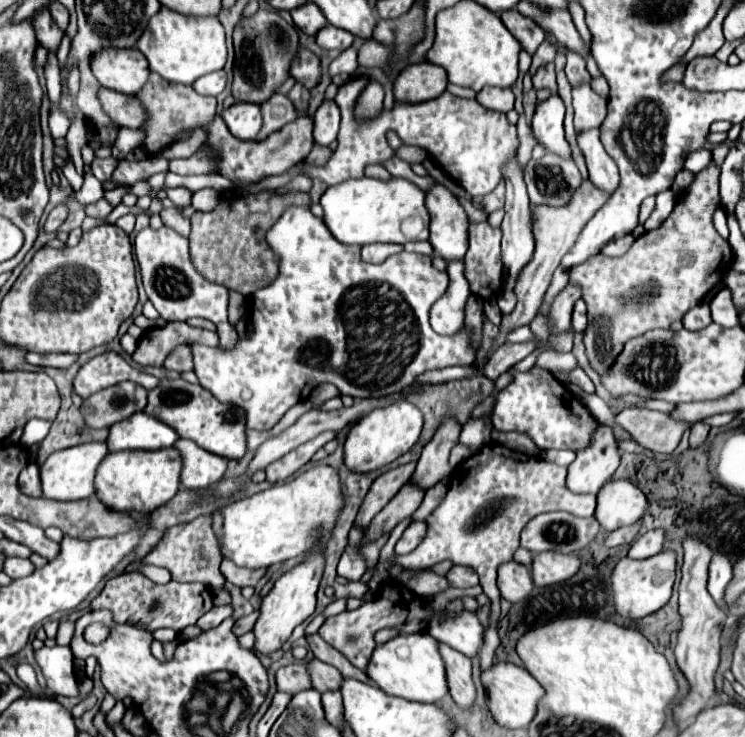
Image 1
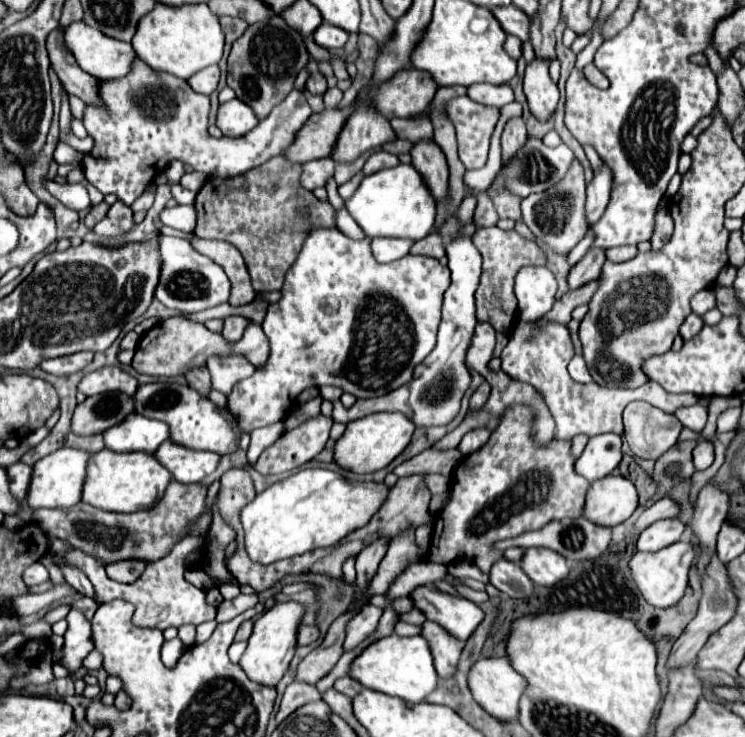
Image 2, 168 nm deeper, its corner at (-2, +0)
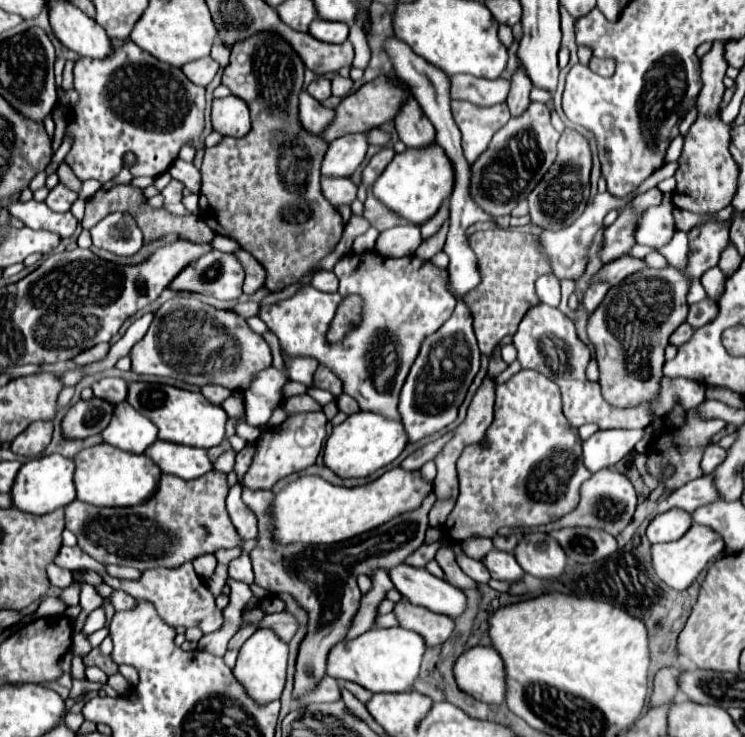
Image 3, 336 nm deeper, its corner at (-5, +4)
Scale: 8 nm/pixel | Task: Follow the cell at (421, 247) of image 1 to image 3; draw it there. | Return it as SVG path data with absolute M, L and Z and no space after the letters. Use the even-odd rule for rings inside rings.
M446 221L431 240L425 240L425 242L417 248L415 256L417 256L417 258L423 258L423 260L431 260L439 250L443 250L443 244L445 244L445 236L447 236L448 230L449 221Z

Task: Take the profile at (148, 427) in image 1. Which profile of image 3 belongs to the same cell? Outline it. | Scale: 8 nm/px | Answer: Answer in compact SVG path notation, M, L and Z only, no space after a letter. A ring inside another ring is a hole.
M121 402L115 406L115 414L109 426L101 432L101 436L107 444L115 448L133 454L143 454L145 448L157 440L157 426L149 418L139 414L133 406Z

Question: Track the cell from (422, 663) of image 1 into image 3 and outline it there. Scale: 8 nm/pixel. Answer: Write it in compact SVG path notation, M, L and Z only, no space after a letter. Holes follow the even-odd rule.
M401 626L395 628L371 628L351 642L339 642L331 648L327 660L327 674L337 680L357 682L369 692L405 692L413 688L419 674L421 658L425 654L425 640Z

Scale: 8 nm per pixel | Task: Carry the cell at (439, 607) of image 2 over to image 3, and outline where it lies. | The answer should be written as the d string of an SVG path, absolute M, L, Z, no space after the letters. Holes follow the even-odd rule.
M399 564L389 570L395 590L409 602L431 612L457 618L465 610L465 594L449 582L435 578L425 568Z

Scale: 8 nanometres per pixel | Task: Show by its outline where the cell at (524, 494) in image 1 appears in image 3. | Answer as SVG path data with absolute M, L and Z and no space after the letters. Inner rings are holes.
M519 370L507 382L499 384L495 418L485 432L485 442L465 446L457 460L457 474L461 492L443 526L443 532L455 542L469 536L491 538L501 526L543 526L571 512L579 502L579 488L591 472L583 466L579 432L571 428L561 410L559 386L535 370Z

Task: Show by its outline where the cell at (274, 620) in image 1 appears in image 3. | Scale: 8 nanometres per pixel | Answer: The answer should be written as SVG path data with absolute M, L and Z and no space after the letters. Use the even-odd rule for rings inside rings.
M257 630L239 650L237 664L233 668L233 674L237 682L247 688L247 696L255 704L269 704L273 700L279 700L283 686L285 686L285 668L287 668L287 644L277 638L271 630Z

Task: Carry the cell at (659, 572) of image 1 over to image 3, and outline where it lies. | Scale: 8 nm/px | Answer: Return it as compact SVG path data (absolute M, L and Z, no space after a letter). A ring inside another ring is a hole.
M693 524L683 538L675 540L675 542L667 542L667 544L653 544L653 548L651 548L653 568L655 568L655 574L667 586L671 586L675 590L685 590L699 576L699 572L707 566L707 562L713 560L715 554L719 554L723 550L725 550L725 542L723 542L723 538L719 538L719 534L715 534L715 530L709 530L709 526Z

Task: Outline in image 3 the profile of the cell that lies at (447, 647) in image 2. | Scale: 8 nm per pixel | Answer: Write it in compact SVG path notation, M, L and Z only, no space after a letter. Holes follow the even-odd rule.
M399 600L395 604L395 618L399 626L421 634L427 646L439 646L441 642L445 642L455 626L453 618L447 618L445 614L435 614L407 600Z

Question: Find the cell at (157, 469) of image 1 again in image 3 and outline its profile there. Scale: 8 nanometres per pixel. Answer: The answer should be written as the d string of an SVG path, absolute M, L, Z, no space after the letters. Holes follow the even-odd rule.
M105 442L81 450L73 460L77 500L93 506L137 506L153 496L161 478L159 466L145 454L123 452Z

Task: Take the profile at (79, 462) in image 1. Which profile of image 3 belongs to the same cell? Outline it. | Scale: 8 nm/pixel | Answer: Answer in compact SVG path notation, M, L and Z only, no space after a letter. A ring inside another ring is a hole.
M51 454L51 456L39 456L29 462L25 462L19 468L19 474L15 476L15 486L11 488L11 504L19 508L21 512L43 516L49 514L57 508L67 506L69 502L75 500L75 484L73 484L73 472L75 472L75 462L71 458L63 458L61 454Z

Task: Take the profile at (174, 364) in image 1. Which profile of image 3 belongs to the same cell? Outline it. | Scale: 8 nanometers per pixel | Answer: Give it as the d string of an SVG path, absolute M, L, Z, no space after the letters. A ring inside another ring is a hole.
M213 384L203 386L201 392L203 392L203 396L205 396L209 402L213 402L213 404L217 404L217 406L221 406L223 400L231 396L231 390L225 390L223 386L213 386Z

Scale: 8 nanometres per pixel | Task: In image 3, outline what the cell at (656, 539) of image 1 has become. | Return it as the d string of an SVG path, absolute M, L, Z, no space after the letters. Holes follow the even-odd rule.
M667 510L651 520L651 524L647 526L647 538L653 544L679 540L689 530L691 524L693 524L691 514L687 514L685 510Z

